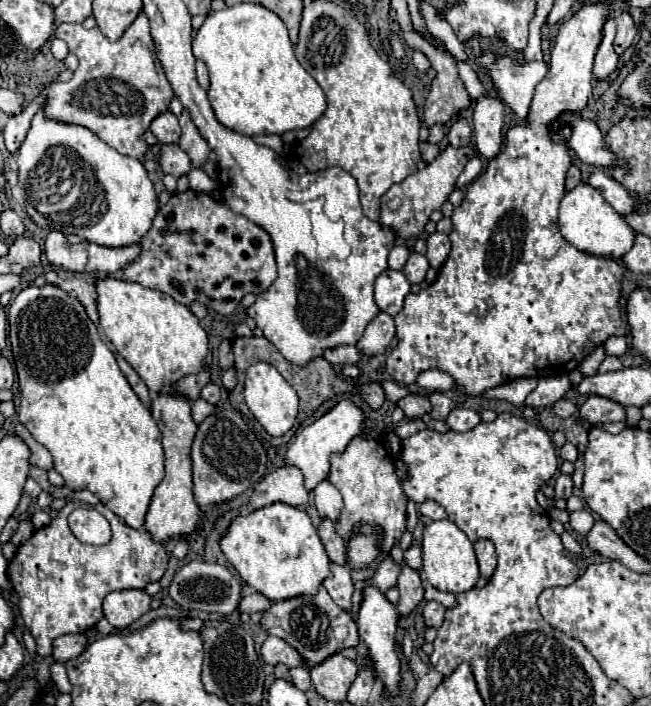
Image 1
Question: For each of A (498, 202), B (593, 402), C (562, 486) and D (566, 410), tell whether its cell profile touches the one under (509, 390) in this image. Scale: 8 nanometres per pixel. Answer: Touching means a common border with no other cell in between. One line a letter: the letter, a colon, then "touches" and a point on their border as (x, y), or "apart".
A: touches (510, 381)
B: apart
C: apart
D: apart

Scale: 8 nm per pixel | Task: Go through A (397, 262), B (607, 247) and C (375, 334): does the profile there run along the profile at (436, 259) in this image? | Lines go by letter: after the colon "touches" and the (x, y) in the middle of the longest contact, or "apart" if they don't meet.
A: apart
B: apart
C: apart

